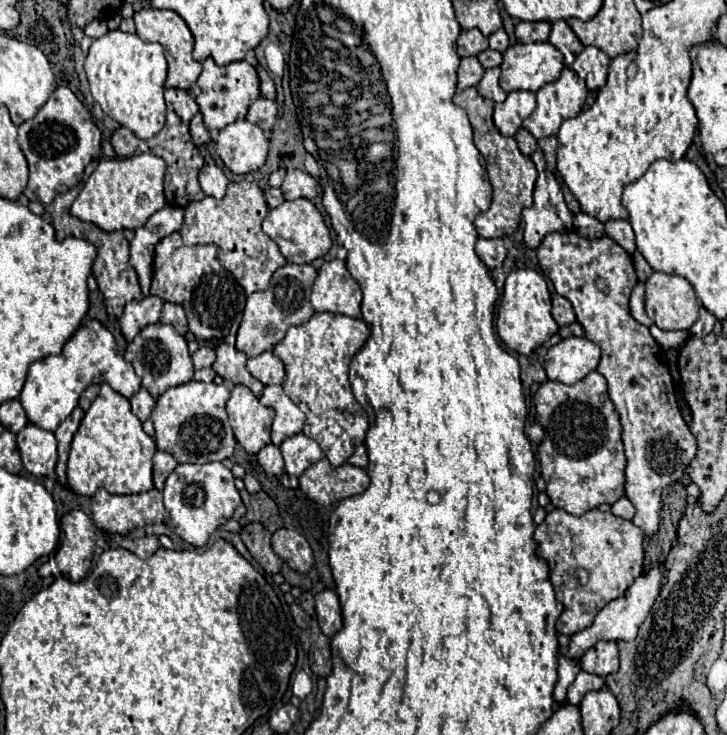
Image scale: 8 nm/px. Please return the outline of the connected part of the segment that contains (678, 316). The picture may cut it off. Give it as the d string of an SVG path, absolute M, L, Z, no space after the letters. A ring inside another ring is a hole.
M656 271L646 281L646 313L660 329L690 329L698 319L696 293L684 277Z

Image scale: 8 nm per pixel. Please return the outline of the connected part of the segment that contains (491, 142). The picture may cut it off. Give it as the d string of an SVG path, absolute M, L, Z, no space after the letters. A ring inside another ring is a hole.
M470 87L470 89L456 93L454 103L458 107L464 107L470 117L470 123L474 129L474 143L476 143L478 151L482 153L482 157L486 159L486 173L488 173L488 179L494 189L490 209L486 213L480 213L474 221L478 235L484 239L512 235L522 221L522 209L532 203L532 191L534 191L534 183L536 183L536 167L528 155L520 153L514 137L504 137L496 129L496 125L492 121L492 111L494 111L492 99L478 95L476 87Z

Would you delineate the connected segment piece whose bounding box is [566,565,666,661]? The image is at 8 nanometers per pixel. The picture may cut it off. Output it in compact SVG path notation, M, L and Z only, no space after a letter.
M658 565L654 569L650 569L646 575L642 573L636 583L632 583L632 587L628 587L628 591L620 597L620 599L614 599L612 603L608 603L604 609L598 611L594 623L582 631L578 631L576 635L570 637L570 647L568 647L568 657L574 659L574 661L580 661L580 657L590 649L594 647L600 639L606 639L606 641L628 641L628 639L634 639L636 633L638 633L638 627L640 623L644 623L644 619L648 617L648 611L656 599L656 595L660 593L660 579L662 579L662 571L666 569L666 565Z

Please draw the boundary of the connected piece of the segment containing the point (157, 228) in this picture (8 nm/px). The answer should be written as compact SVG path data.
M166 205L160 211L156 211L144 227L136 231L136 237L130 243L130 265L138 273L138 281L142 287L142 295L150 295L150 283L152 283L152 257L154 257L154 245L180 229L182 225L182 207Z

